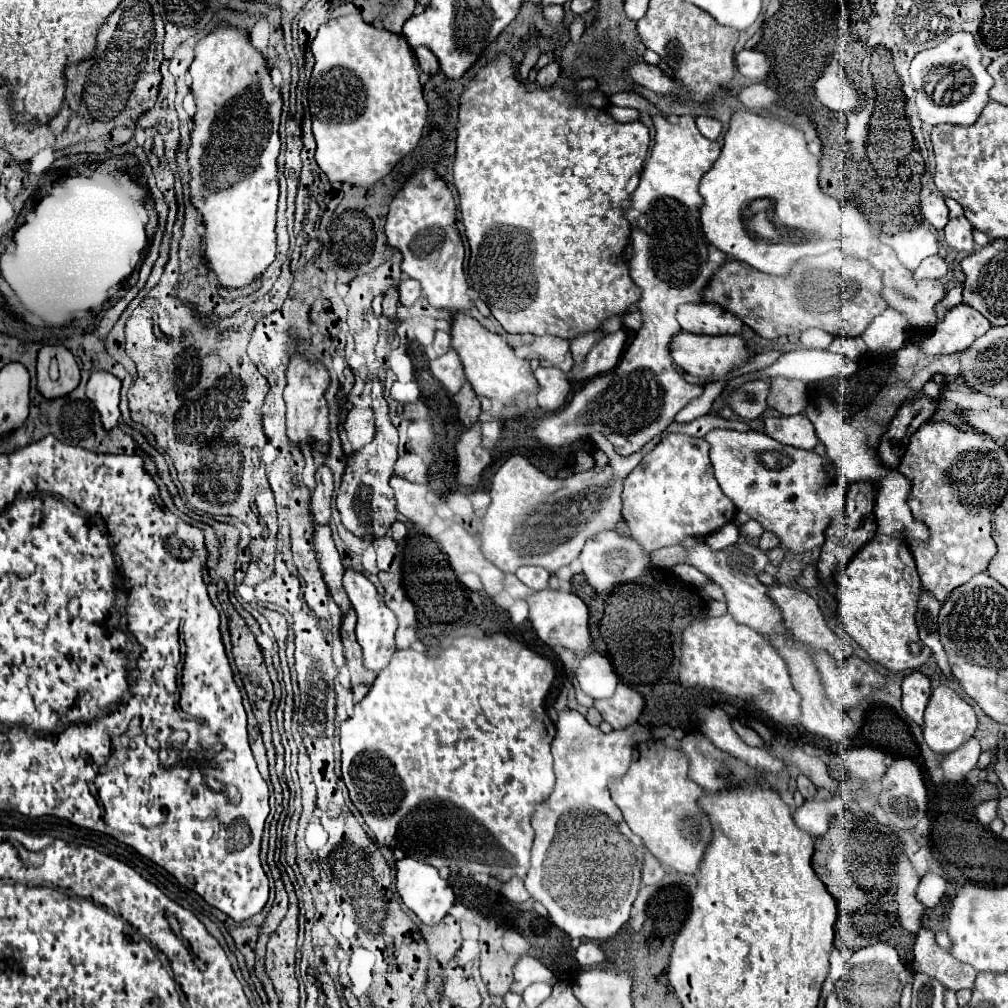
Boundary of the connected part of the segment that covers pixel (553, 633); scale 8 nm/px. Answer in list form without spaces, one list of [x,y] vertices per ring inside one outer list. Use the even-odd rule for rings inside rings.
[[[545,588],[541,592],[527,596],[527,604],[529,604],[529,620],[531,620],[537,636],[547,646],[551,646],[551,648],[563,646],[563,648],[575,652],[577,656],[589,654],[593,650],[593,642],[591,642],[591,634],[589,634],[589,610],[579,596],[575,596],[573,592]]]

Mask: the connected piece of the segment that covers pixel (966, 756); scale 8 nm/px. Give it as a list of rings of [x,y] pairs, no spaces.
[[[971,738],[967,744],[957,748],[955,752],[945,754],[941,760],[945,782],[963,782],[965,776],[975,768],[979,754],[981,754],[981,746],[975,738]]]

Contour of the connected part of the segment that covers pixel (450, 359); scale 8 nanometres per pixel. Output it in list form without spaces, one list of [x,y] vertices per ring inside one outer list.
[[[449,350],[447,354],[433,360],[429,364],[429,368],[431,368],[431,374],[445,386],[445,390],[449,394],[457,394],[463,388],[463,384],[467,382],[465,372],[463,372],[463,364],[461,364],[455,350]]]

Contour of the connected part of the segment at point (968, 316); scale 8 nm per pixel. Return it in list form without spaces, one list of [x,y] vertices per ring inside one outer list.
[[[967,304],[951,308],[943,322],[939,322],[929,336],[925,336],[917,346],[927,356],[955,354],[969,348],[979,336],[983,336],[991,324]]]

